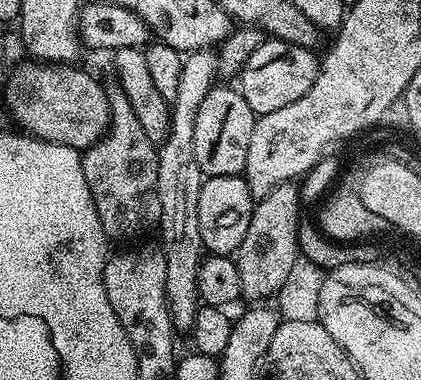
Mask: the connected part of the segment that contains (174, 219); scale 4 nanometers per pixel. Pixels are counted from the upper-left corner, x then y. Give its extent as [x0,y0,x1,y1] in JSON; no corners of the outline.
[158,48,218,330]

